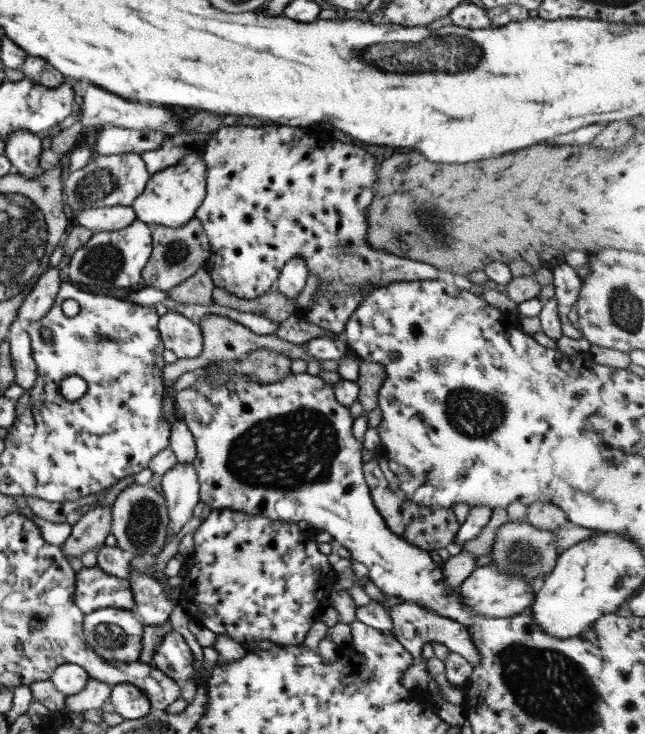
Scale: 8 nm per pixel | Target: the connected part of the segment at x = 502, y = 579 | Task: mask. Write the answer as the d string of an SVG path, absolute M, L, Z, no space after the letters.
M494 564L476 567L470 576L457 588L463 605L476 617L508 618L527 612L534 596L532 584L523 576L512 576L510 572L500 572Z

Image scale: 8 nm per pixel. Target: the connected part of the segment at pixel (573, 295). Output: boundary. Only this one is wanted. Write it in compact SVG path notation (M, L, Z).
M560 264L551 270L554 274L556 300L560 305L559 312L568 315L580 296L583 281L569 265Z

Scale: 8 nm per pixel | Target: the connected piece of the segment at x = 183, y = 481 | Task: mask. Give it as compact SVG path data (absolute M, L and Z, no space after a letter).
M177 462L163 474L161 484L169 513L166 544L192 518L192 512L199 502L199 480L192 463Z

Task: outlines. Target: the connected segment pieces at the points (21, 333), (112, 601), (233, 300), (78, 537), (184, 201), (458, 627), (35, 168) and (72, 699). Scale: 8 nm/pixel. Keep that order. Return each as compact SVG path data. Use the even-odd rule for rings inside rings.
M17 319L7 334L10 345L10 358L13 364L16 384L24 390L32 388L38 376L36 363L32 356L31 338Z
M97 564L91 568L83 566L76 574L75 603L85 615L100 608L136 608L128 579L110 576Z
M216 287L212 292L212 299L220 306L233 308L240 313L264 315L266 319L274 323L282 323L286 318L293 315L296 309L296 299L288 299L280 291L271 292L270 290L256 299L244 300Z
M95 507L82 514L72 526L72 534L61 547L65 558L81 558L87 550L106 544L106 537L111 534L112 515L110 507Z
M190 153L176 164L150 175L147 187L132 203L136 218L146 224L178 228L195 218L206 196L207 164L201 154Z
M410 601L403 602L402 604L395 604L388 608L388 612L393 620L392 635L402 643L402 646L406 648L416 660L420 660L422 646L424 646L424 644L438 641L445 644L452 652L460 653L467 660L469 670L473 670L481 661L480 653L476 646L474 646L467 628L454 619L437 615Z
M24 129L11 132L5 140L4 155L18 168L17 177L31 179L43 172L39 163L41 140L39 134Z
M95 678L87 680L85 687L77 695L67 695L66 710L81 714L83 710L104 708L104 702L109 700L111 687Z

